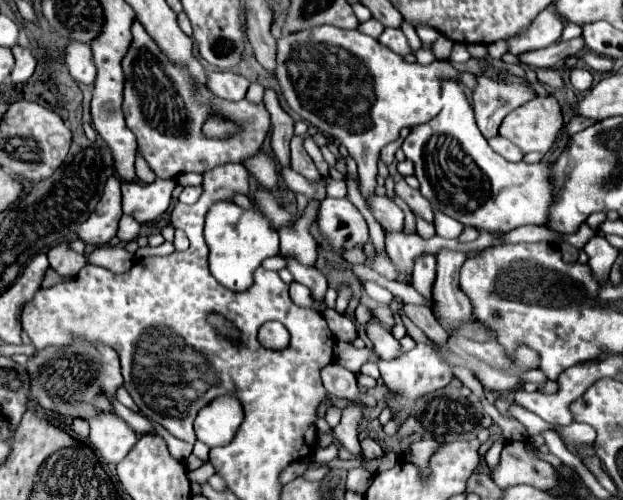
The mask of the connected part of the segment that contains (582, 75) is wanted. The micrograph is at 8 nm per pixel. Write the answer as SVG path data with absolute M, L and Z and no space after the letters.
M573 68L570 73L570 81L576 90L587 91L593 84L593 75L587 69Z

